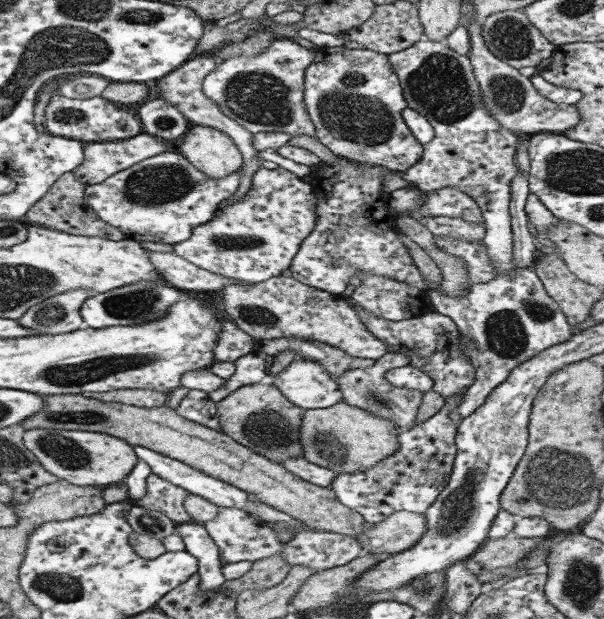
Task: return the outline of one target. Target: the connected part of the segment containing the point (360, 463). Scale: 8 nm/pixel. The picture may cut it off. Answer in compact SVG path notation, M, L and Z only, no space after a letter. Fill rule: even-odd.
M340 401L329 408L304 411L300 426L300 443L304 457L317 466L332 468L336 472L353 474L367 470L399 450L398 435L401 428L377 415L359 410Z

